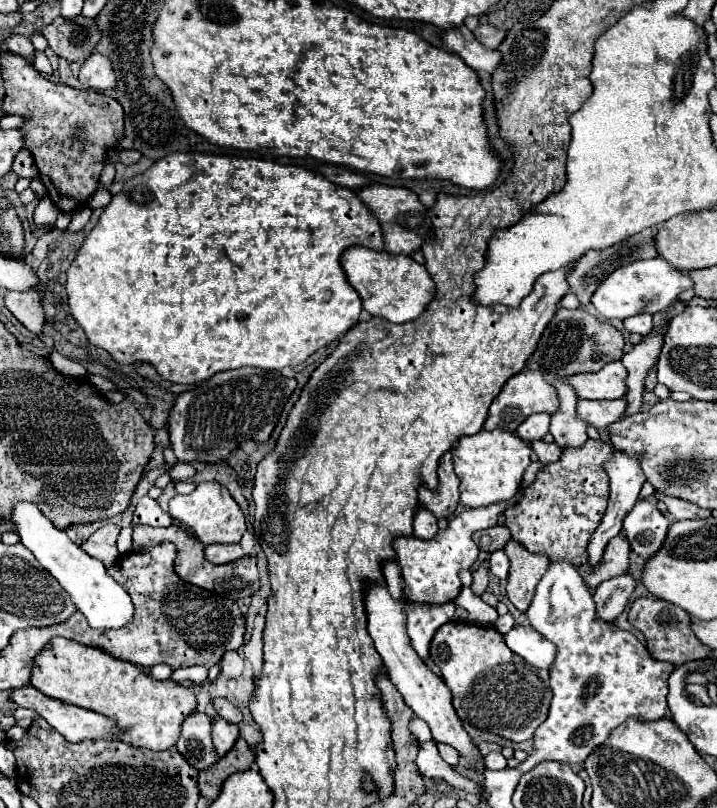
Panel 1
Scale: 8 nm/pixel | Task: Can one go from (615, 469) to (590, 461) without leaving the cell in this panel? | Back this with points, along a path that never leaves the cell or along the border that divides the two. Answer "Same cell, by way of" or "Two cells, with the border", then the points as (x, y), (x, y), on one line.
Two cells, with the border (590, 545), (592, 535), (599, 528), (608, 508), (610, 486), (608, 476), (604, 473), (602, 465), (612, 458), (614, 449)

